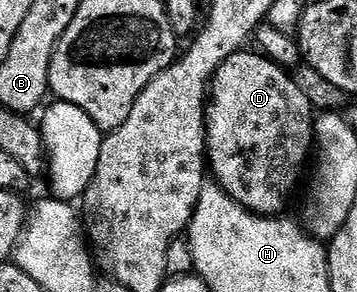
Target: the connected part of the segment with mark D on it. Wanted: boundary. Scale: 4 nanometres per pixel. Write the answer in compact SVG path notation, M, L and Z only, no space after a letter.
M245 49L227 59L216 70L216 77L210 84L210 98L206 104L206 163L211 178L229 197L238 201L238 205L255 215L276 217L287 212L284 210L300 179L300 170L309 166L314 151L314 108L285 68L272 63L263 53L253 51Z

